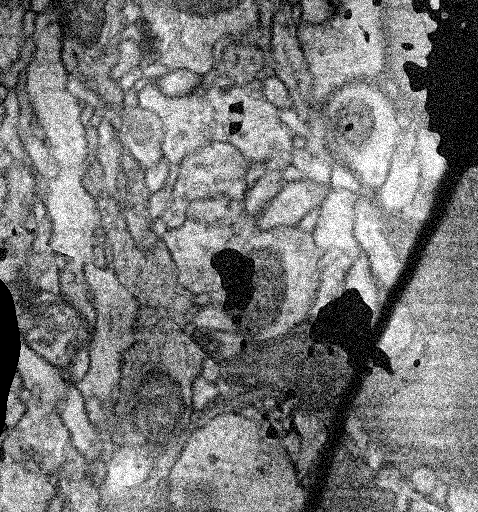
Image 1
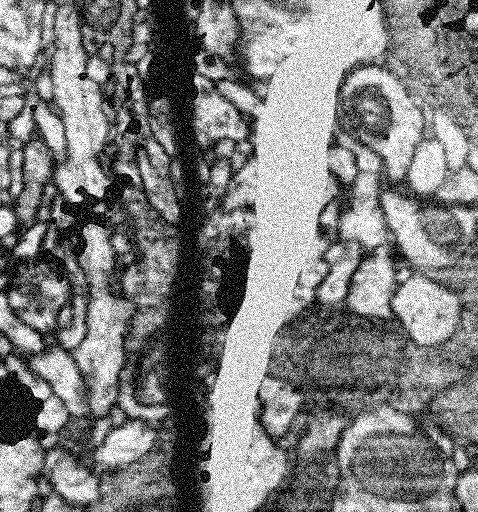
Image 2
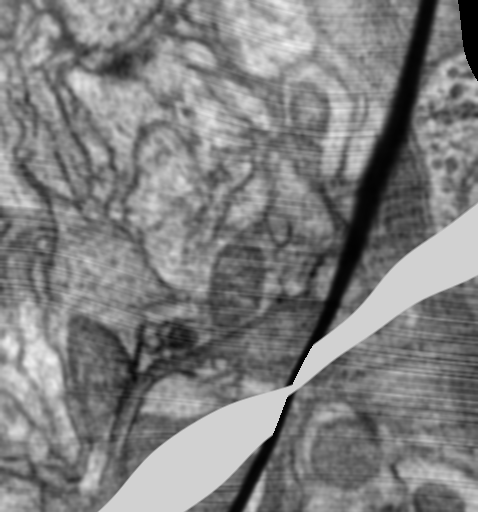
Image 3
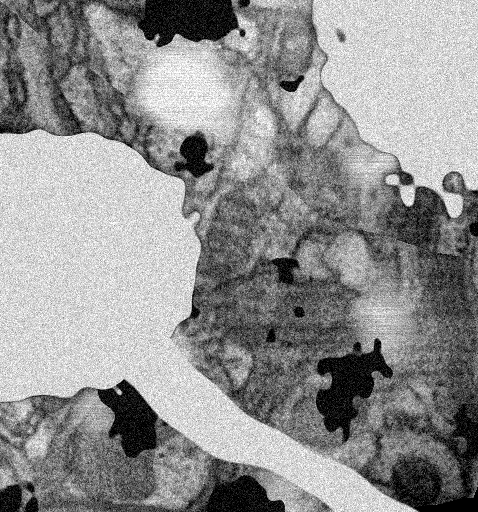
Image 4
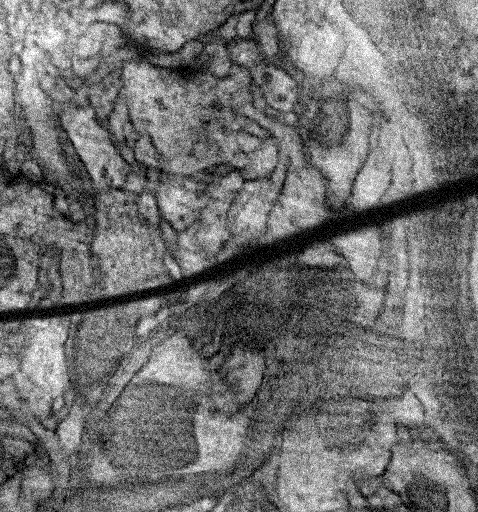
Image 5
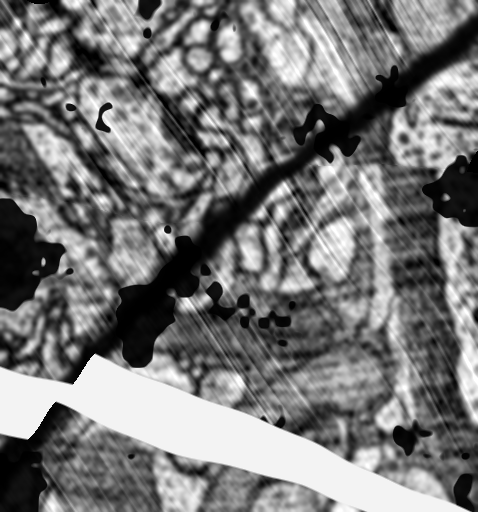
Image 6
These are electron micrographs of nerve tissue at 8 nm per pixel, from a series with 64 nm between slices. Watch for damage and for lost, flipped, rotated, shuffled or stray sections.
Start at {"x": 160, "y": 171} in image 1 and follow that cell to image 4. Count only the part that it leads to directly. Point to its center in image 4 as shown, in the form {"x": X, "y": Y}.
{"x": 128, "y": 126}

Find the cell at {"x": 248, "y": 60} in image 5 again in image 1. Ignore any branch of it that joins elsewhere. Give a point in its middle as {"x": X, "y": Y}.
{"x": 276, "y": 90}

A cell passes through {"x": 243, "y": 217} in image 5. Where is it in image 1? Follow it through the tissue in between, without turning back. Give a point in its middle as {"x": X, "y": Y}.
{"x": 298, "y": 198}

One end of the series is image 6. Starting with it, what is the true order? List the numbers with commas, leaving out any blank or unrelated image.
6, 5, 4, 3, 2, 1

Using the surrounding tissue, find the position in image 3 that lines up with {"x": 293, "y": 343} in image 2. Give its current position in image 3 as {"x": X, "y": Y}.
{"x": 271, "y": 335}

